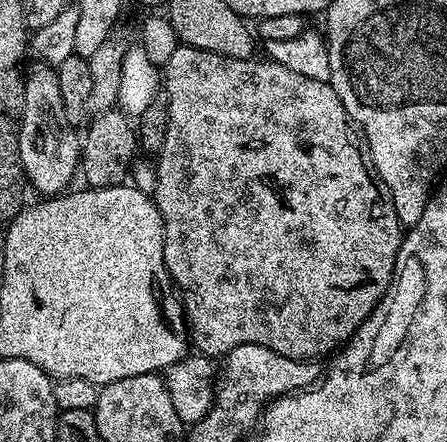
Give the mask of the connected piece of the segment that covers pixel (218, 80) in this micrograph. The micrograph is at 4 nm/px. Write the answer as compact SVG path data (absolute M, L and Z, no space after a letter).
M179 46L179 47L177 47L177 49L176 49L176 50L174 50L174 53L173 53L173 54L171 54L171 58L170 58L170 60L169 60L169 61L167 61L167 62L166 62L166 64L164 64L164 66L163 66L163 95L164 95L164 97L165 97L165 99L166 99L166 100L168 100L168 102L169 102L169 125L168 125L168 126L167 126L167 138L166 138L166 139L165 139L165 141L164 141L164 142L163 142L163 146L162 146L162 147L161 147L161 150L160 150L160 153L159 153L159 155L158 155L158 156L157 156L157 157L156 157L156 160L155 160L155 167L156 167L156 170L157 170L157 190L156 190L156 193L155 193L155 203L156 203L156 205L157 205L157 209L158 209L158 210L159 210L159 214L160 214L160 215L161 215L161 217L162 217L162 218L163 218L163 226L164 226L164 227L165 227L165 245L164 245L164 246L163 246L163 258L164 258L164 259L165 259L165 265L166 265L166 266L167 266L167 270L168 270L168 271L169 271L169 277L170 277L170 278L172 278L172 280L173 280L173 283L174 283L174 285L175 285L175 287L176 287L176 289L177 289L177 291L178 291L178 293L179 293L179 295L180 295L180 297L181 297L181 299L182 299L182 301L183 301L183 312L184 312L184 315L185 315L185 316L186 316L186 317L187 317L187 328L188 328L188 331L189 331L189 332L190 332L190 333L191 333L191 332L192 332L192 331L193 331L193 340L192 340L192 336L191 336L191 344L192 344L192 347L193 347L193 344L194 344L194 346L195 346L195 347L197 347L197 348L194 348L194 349L196 349L196 351L197 351L197 352L198 352L198 353L200 353L200 355L202 355L202 356L207 356L207 357L210 357L210 358L224 358L224 357L226 357L226 356L228 356L228 355L229 355L229 352L230 352L230 351L231 351L231 350L235 350L235 346L247 346L247 345L248 345L248 344L254 344L254 345L255 345L255 346L267 346L267 347L268 347L268 348L270 348L270 349L271 349L271 350L275 350L275 351L276 351L276 352L278 352L278 353L279 353L279 354L283 354L283 355L284 355L284 356L286 356L286 357L287 357L287 358L291 358L291 359L292 359L292 360L311 360L311 361L316 361L316 360L317 360L317 359L318 359L318 357L317 357L317 356L325 356L325 355L327 355L327 356L326 356L326 357L328 357L328 356L329 356L329 355L330 355L330 353L332 353L332 352L333 352L333 351L334 351L334 350L337 350L337 349L340 349L340 348L341 348L341 347L342 347L342 345L344 345L344 344L345 344L345 343L346 343L346 342L347 342L347 341L349 341L349 339L351 339L351 338L352 338L352 337L353 337L353 335L354 335L354 334L356 334L356 332L357 332L357 327L359 327L359 326L360 326L360 325L361 325L361 323L363 323L363 322L364 322L364 321L365 321L365 320L366 320L366 318L367 318L367 317L369 317L369 315L370 315L370 314L371 314L371 313L373 313L373 311L374 311L374 310L375 310L375 306L376 306L376 305L377 305L377 304L378 304L378 302L380 302L380 300L381 300L381 299L382 299L382 298L383 298L383 294L384 294L384 293L385 293L385 292L386 292L386 291L387 291L387 290L388 290L388 288L389 288L389 284L390 284L390 282L392 282L392 281L393 281L393 271L394 271L394 270L395 270L395 262L396 262L396 261L397 261L397 252L398 252L398 251L399 251L399 250L400 250L400 249L401 249L401 238L402 238L402 235L403 235L403 225L402 225L402 223L401 223L401 220L400 220L400 218L399 218L399 217L398 217L398 216L397 216L397 215L396 215L396 214L395 214L395 202L391 202L391 194L390 194L390 193L389 193L389 191L388 191L388 190L387 190L387 186L386 186L386 185L385 185L385 183L384 183L384 182L383 182L383 178L379 178L379 170L375 170L375 162L374 162L374 161L373 161L373 159L372 159L372 158L371 158L371 150L370 150L370 149L369 149L369 143L368 143L368 142L367 142L367 141L366 141L366 140L365 140L365 138L364 138L364 135L363 135L363 133L362 133L362 131L361 131L361 129L360 129L360 128L358 128L358 127L357 127L357 125L356 125L356 124L354 124L354 123L353 123L353 119L351 119L351 118L350 118L350 116L349 116L349 115L348 115L348 114L347 114L347 110L346 110L346 109L345 109L345 107L344 107L344 106L343 106L343 102L339 102L339 94L335 94L335 90L334 90L334 89L333 89L333 85L332 85L332 84L330 84L330 83L328 83L328 82L326 82L326 81L324 81L324 80L316 80L316 79L315 79L315 78L303 78L303 74L295 74L295 70L287 70L287 66L279 66L279 65L278 65L278 64L276 64L276 62L275 62L275 61L273 61L273 60L271 60L271 59L268 59L268 58L262 58L262 60L260 60L260 58L254 58L254 59L252 59L252 60L244 60L244 59L243 59L243 58L227 58L227 57L226 57L226 56L224 56L224 55L223 55L223 54L211 54L211 53L210 53L210 52L208 52L208 51L207 51L207 50L199 50L199 49L198 49L198 48L186 48L186 47L184 47L184 46Z

